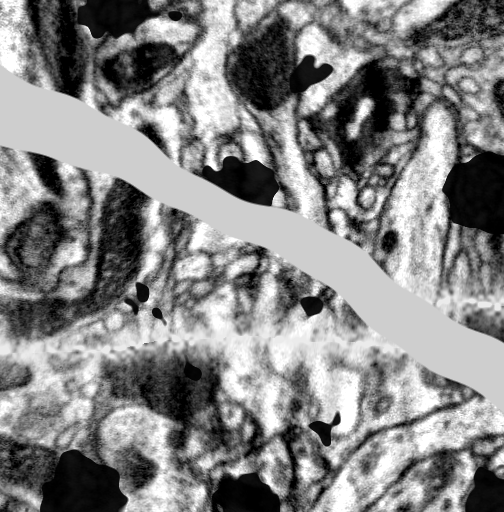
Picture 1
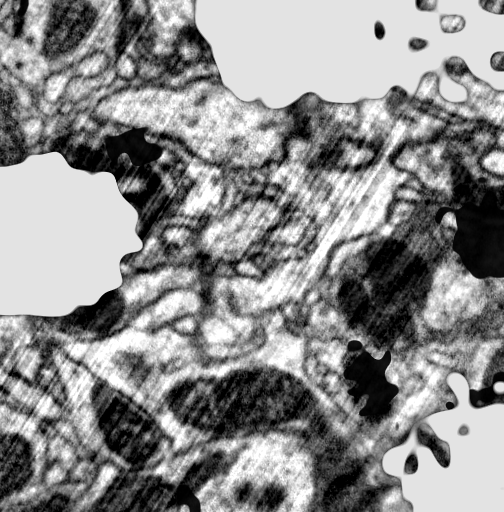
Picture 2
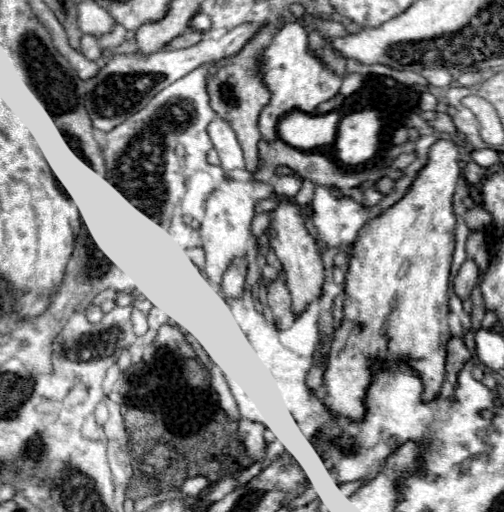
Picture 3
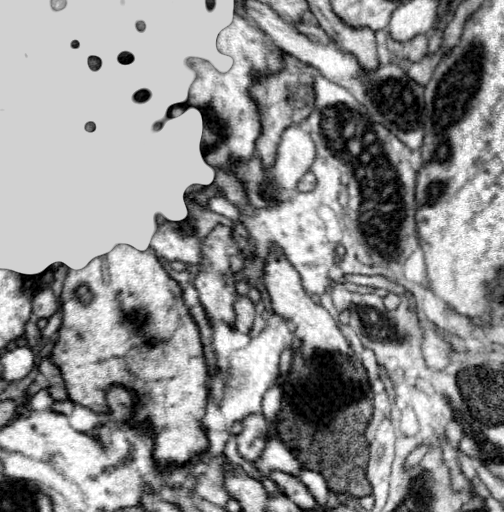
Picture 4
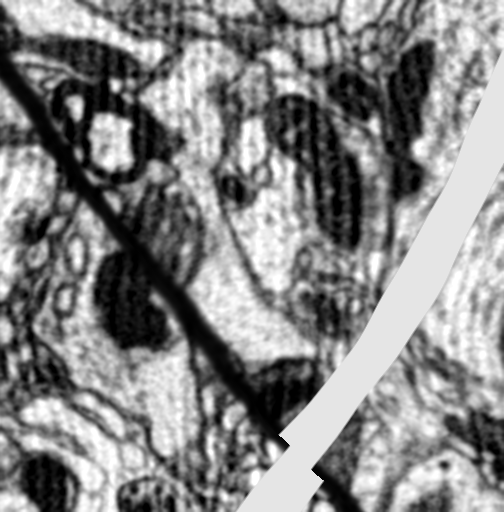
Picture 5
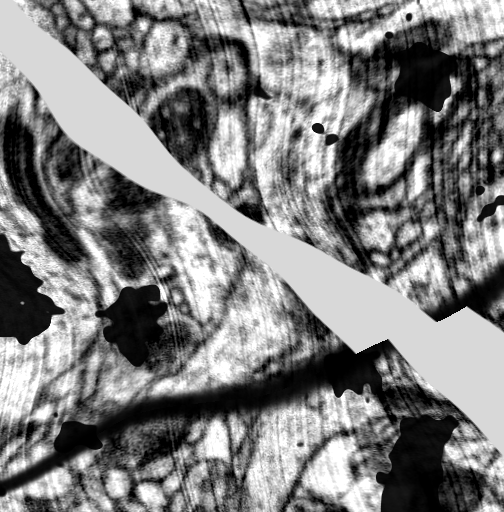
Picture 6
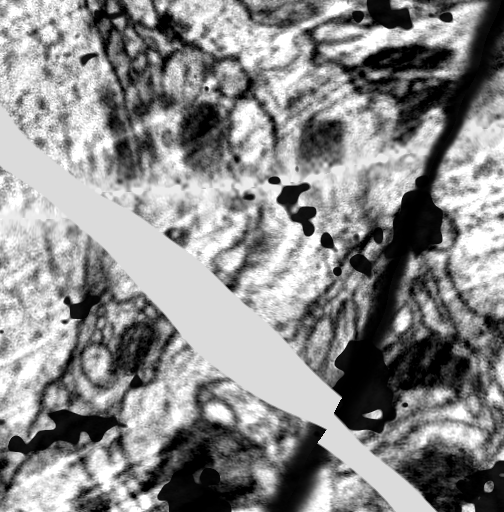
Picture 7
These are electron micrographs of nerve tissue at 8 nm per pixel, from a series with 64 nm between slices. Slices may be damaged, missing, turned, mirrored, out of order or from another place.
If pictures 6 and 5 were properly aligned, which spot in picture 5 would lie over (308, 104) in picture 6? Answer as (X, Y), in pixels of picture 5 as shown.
(194, 102)

